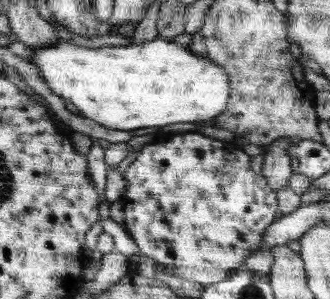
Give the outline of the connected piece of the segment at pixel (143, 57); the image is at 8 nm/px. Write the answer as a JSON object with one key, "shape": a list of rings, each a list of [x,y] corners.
{"shape":[[[159,37],[142,44],[132,43],[127,46],[109,46],[102,48],[83,47],[59,39],[55,45],[33,49],[32,60],[30,62],[39,70],[40,76],[45,80],[45,83],[49,86],[49,89],[52,89],[55,95],[59,95],[64,101],[73,103],[80,112],[79,115],[87,117],[87,119],[93,119],[93,121],[96,121],[99,125],[103,125],[103,127],[109,130],[114,129],[131,132],[132,130],[139,130],[140,128],[163,128],[163,126],[169,125],[170,123],[204,122],[223,113],[226,108],[226,103],[229,101],[230,87],[228,75],[222,68],[222,65],[213,63],[208,57],[201,57],[193,53],[187,47],[180,47],[175,44],[174,40],[161,39]]]}

